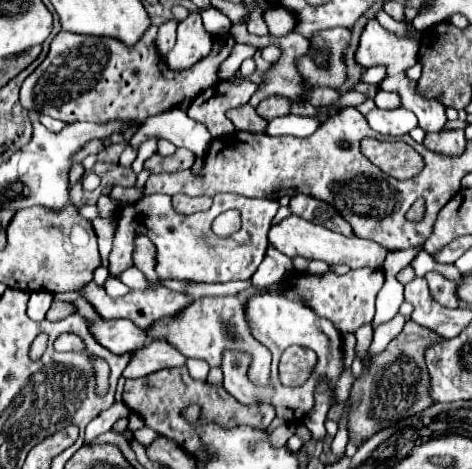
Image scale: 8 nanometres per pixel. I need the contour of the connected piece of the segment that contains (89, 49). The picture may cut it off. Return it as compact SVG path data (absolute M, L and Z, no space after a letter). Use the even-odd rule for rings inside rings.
M150 26L146 30L146 34L136 44L136 48L126 48L124 44L118 44L118 40L58 32L50 44L50 52L44 58L44 62L24 80L24 84L20 88L20 104L26 110L36 110L40 114L64 120L68 124L84 122L84 120L86 122L106 122L106 120L114 120L114 118L132 120L132 122L142 124L148 116L154 116L154 114L160 114L168 108L174 108L184 98L192 100L194 96L198 96L200 92L210 88L210 84L216 84L218 82L218 68L230 56L230 52L236 44L232 34L224 34L216 40L216 46L212 48L212 52L206 58L202 58L202 62L194 64L188 70L174 72L172 68L166 68L166 62L158 56L154 40L156 40L156 26ZM54 74L64 74L64 80L58 82Z

